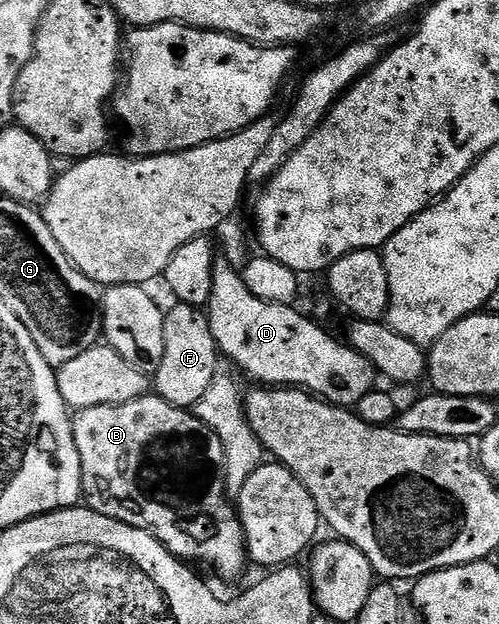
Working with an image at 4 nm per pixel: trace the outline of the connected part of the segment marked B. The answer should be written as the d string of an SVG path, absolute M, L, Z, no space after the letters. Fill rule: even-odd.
M150 393L123 405L83 409L72 416L72 421L81 462L81 494L92 511L151 532L182 561L213 563L213 571L221 579L237 579L244 573L247 568L245 534L236 506L231 505L230 496L229 499L225 496L227 468L223 441L199 421L197 414L183 407L172 407L156 393Z

